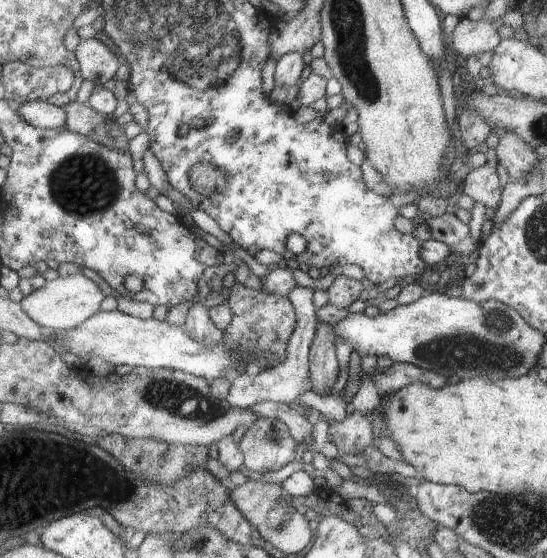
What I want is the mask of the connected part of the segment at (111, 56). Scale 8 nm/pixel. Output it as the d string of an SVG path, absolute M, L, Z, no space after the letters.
M103 28L93 37L82 39L75 53L83 77L95 85L104 85L112 80L120 65L128 66L126 58Z

